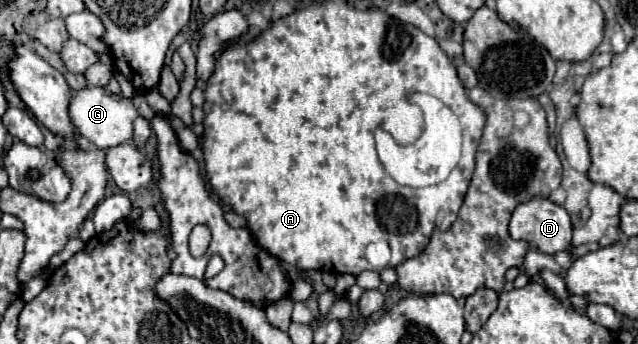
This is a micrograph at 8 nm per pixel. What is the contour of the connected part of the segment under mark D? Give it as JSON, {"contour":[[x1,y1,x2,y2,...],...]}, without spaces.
{"contour":[[532,197,526,203,520,203,510,219,508,231,514,239,522,239,522,241,532,241,532,245,548,255,554,255,558,251,570,249,572,247,572,223,570,223,570,215,562,205,556,205,550,199,544,197]]}

